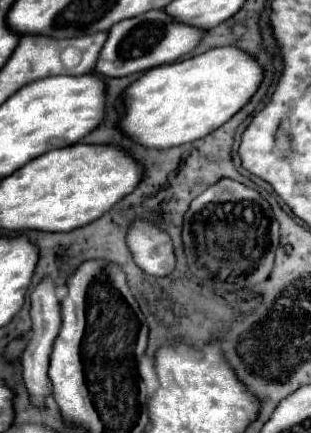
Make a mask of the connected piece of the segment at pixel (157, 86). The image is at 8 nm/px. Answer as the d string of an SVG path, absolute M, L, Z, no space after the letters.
M218 47L202 55L146 71L124 93L120 127L136 143L156 149L202 139L230 121L258 91L264 67L240 47Z

